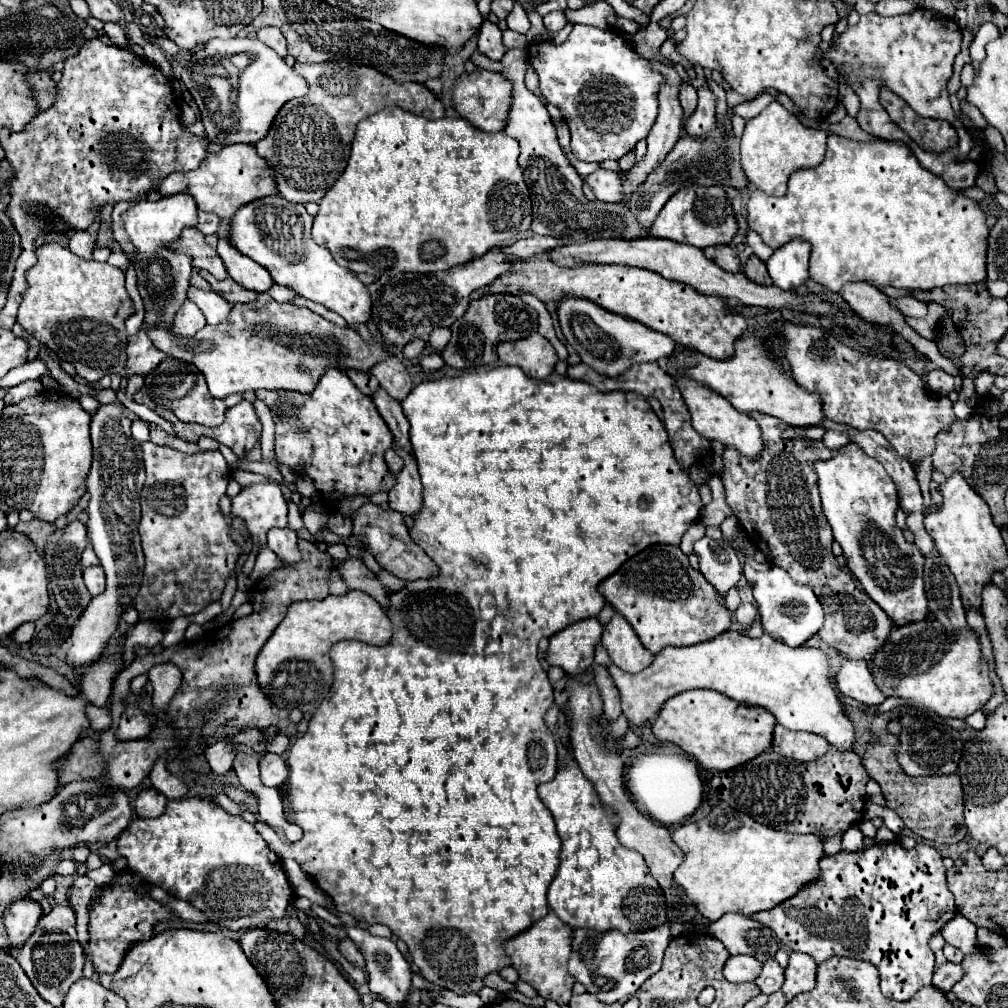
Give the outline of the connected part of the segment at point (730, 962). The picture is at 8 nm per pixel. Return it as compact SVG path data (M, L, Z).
M730 956L724 964L724 978L728 982L752 982L758 978L762 962L752 956Z

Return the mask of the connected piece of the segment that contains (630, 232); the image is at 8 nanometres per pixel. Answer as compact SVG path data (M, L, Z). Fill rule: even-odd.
M522 48L508 50L502 64L502 76L510 80L512 84L512 106L508 112L508 120L504 126L504 132L520 142L520 158L518 164L522 168L524 180L530 190L532 200L532 212L534 220L530 230L536 234L546 234L554 238L566 238L566 240L590 240L590 238L616 238L622 236L624 240L640 238L638 222L632 218L628 206L612 206L608 202L588 202L582 194L582 176L568 164L564 152L558 146L554 124L548 116L546 106L540 102L538 96L534 96L526 84L524 74L528 68L528 56Z

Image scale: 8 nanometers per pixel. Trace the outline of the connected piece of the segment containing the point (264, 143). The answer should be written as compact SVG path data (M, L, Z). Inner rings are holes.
M294 64L294 70L308 82L308 94L286 102L276 114L268 134L254 144L260 158L274 168L278 194L290 202L320 202L346 168L356 124L378 110L398 106L424 118L442 118L442 102L416 82L398 84L368 66Z

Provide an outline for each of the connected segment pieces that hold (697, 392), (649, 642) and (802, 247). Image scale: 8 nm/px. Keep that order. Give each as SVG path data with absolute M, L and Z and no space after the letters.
M678 380L678 388L692 414L692 426L696 432L700 432L700 436L720 442L728 448L734 448L740 454L744 454L748 460L758 460L760 452L764 450L762 432L760 432L760 426L748 414L738 412L736 408L732 408L732 404L728 400L720 398L720 394L716 394L716 392L708 390L706 386L696 384L692 380Z
M654 544L638 552L636 556L626 560L612 576L608 576L598 586L598 590L616 608L616 612L620 612L632 624L642 646L652 654L658 654L666 646L692 646L712 640L714 636L724 634L732 624L730 612L722 604L720 594L710 588L708 580L690 566L688 556L674 544Z
M790 240L784 248L774 250L766 260L772 284L780 290L796 290L808 280L808 256L810 244L806 240Z

